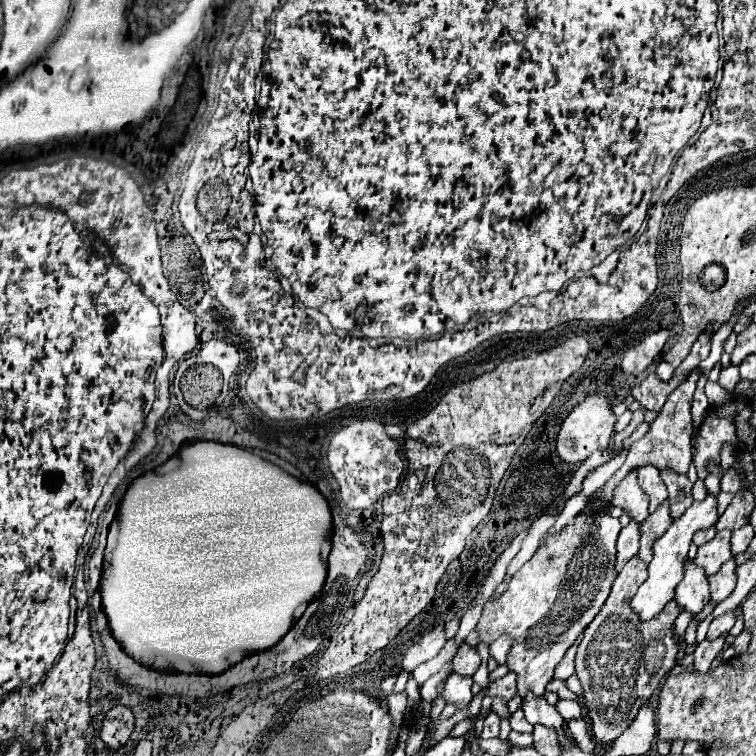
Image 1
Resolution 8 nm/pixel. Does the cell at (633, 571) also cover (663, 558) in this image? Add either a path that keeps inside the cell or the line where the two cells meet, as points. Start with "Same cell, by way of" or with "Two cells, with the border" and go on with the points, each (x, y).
Two cells, with the border (647, 565), (647, 580), (640, 586), (640, 588), (638, 588), (636, 595), (632, 598), (632, 601), (630, 602), (630, 608), (634, 611)

